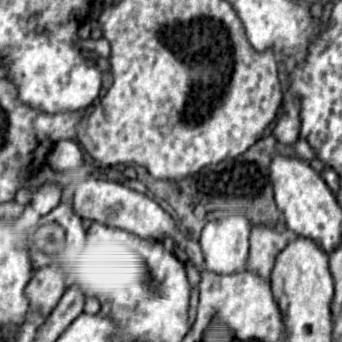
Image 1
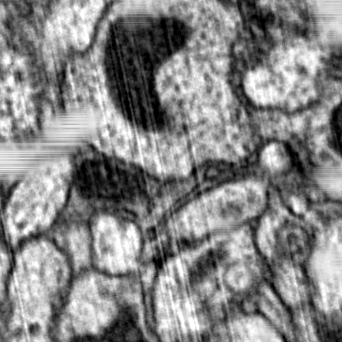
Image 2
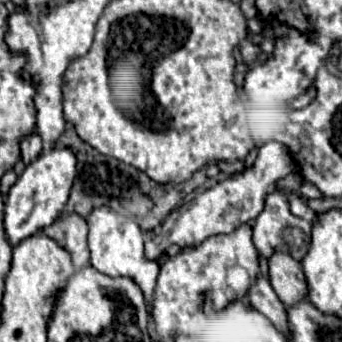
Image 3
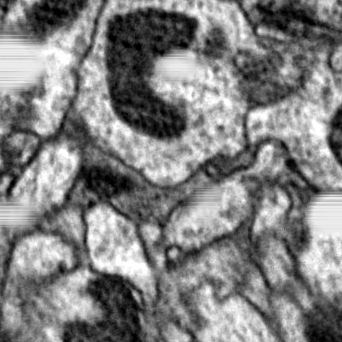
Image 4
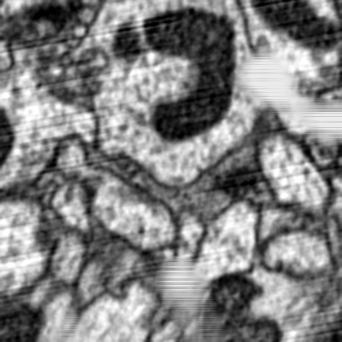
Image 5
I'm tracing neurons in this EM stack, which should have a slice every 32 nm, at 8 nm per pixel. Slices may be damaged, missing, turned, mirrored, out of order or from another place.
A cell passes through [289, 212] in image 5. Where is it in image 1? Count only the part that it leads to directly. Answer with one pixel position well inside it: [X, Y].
[264, 247]

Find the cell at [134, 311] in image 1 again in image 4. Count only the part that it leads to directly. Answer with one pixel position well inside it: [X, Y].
[222, 263]

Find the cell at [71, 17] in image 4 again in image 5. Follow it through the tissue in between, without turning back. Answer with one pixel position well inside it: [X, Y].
[293, 24]

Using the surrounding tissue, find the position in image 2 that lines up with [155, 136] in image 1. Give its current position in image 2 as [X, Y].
[186, 136]

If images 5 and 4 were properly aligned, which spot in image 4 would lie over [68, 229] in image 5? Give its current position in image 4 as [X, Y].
[273, 229]

